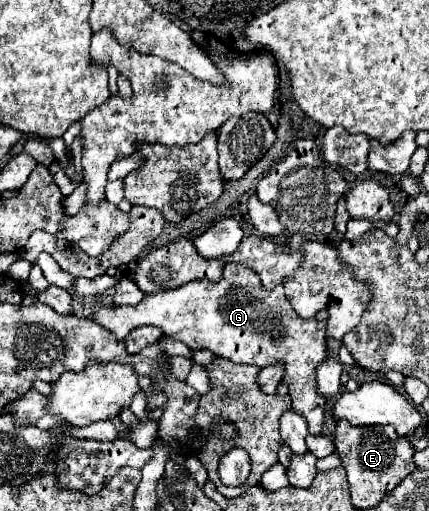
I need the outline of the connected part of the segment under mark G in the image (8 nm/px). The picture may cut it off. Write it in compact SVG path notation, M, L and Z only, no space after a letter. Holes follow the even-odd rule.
M226 264L224 266L224 274L220 282L208 282L208 280L200 280L200 282L188 282L176 290L164 290L158 294L146 294L144 300L136 306L112 306L112 308L100 308L98 312L94 312L94 322L98 322L100 326L108 328L114 336L126 338L128 332L132 332L138 326L156 326L164 332L164 336L174 338L184 342L190 350L210 350L216 356L222 356L234 364L252 364L258 368L266 368L270 364L284 364L284 376L282 382L288 386L288 394L292 398L292 408L296 412L300 412L306 422L308 422L308 430L310 434L320 434L322 430L322 422L324 422L324 408L326 408L326 400L324 396L318 398L318 386L316 386L316 368L328 358L328 346L326 346L326 320L328 320L328 312L322 310L318 312L314 318L300 318L294 308L290 306L290 302L284 296L284 288L276 286L274 290L264 290L260 276L244 266L244 264ZM266 320L272 320L276 324L266 326Z

